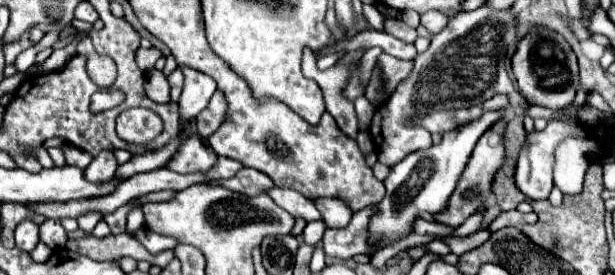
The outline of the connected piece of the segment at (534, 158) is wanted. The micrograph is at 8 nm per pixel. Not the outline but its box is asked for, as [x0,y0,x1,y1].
[514,121,584,199]

